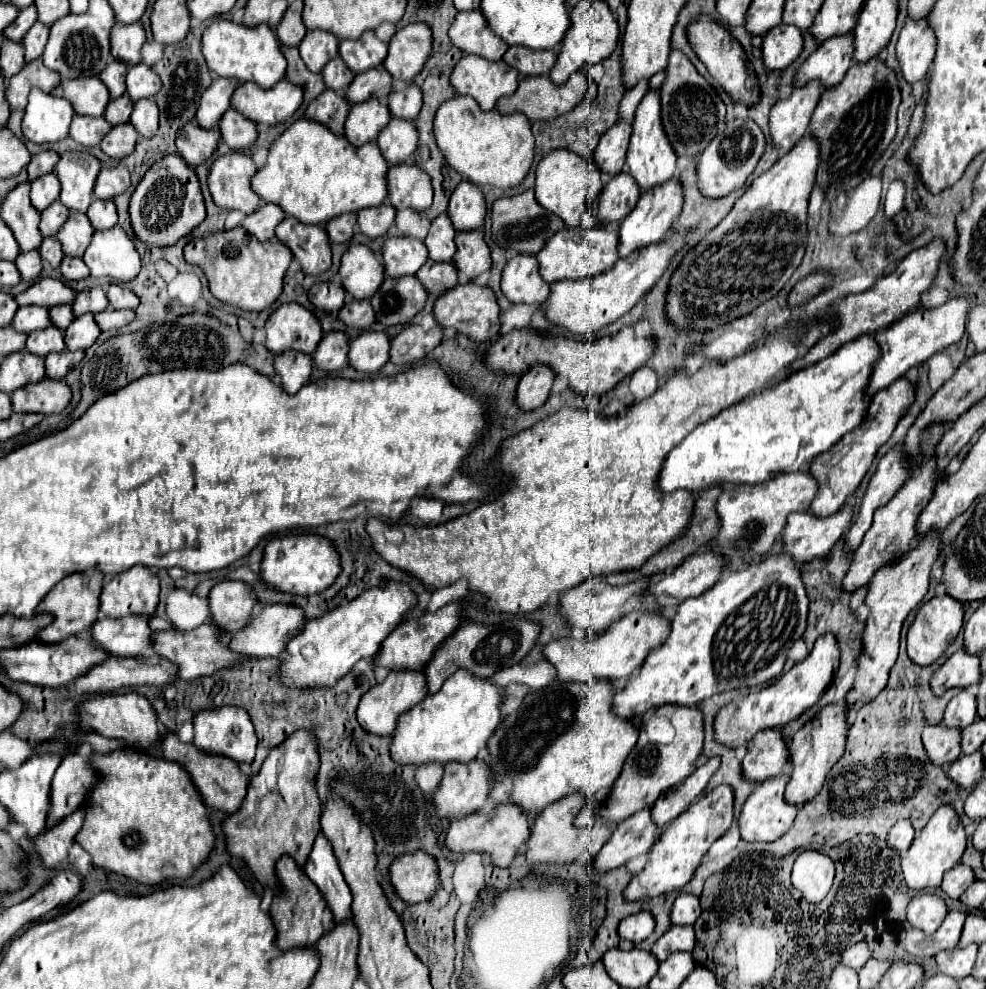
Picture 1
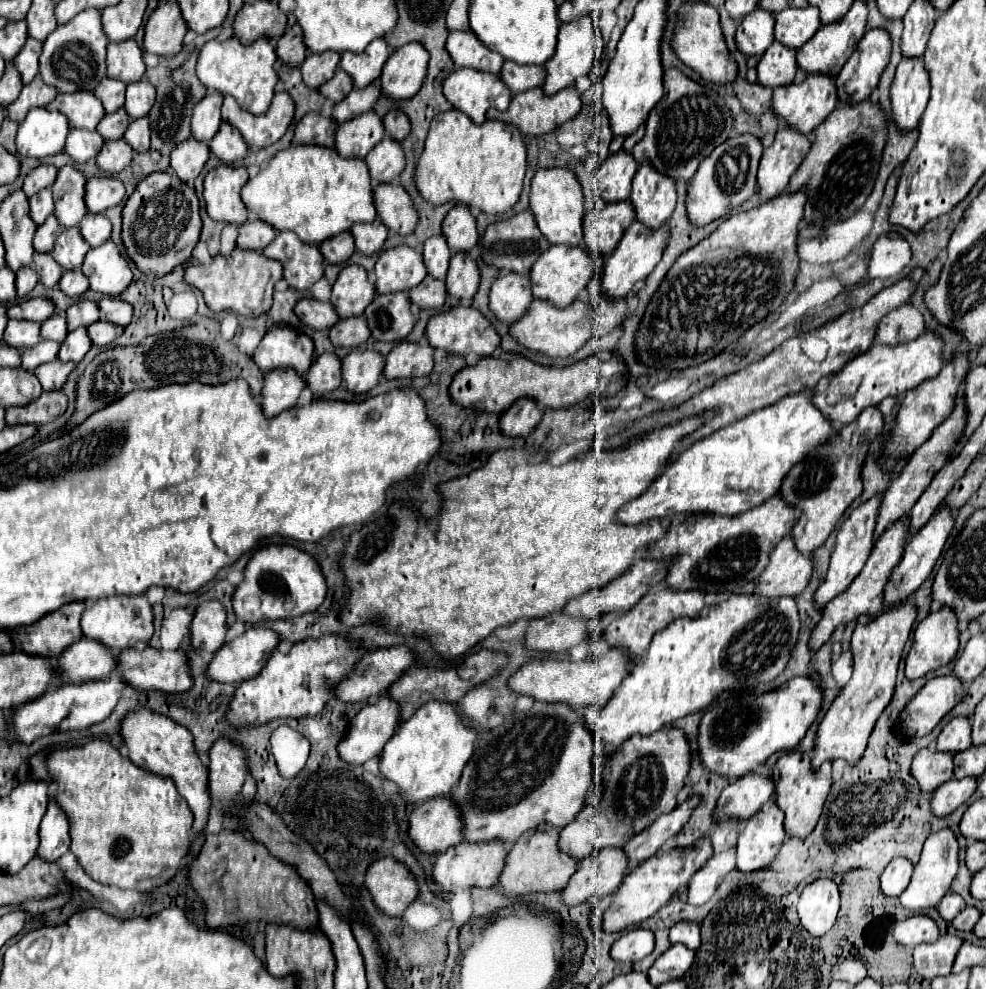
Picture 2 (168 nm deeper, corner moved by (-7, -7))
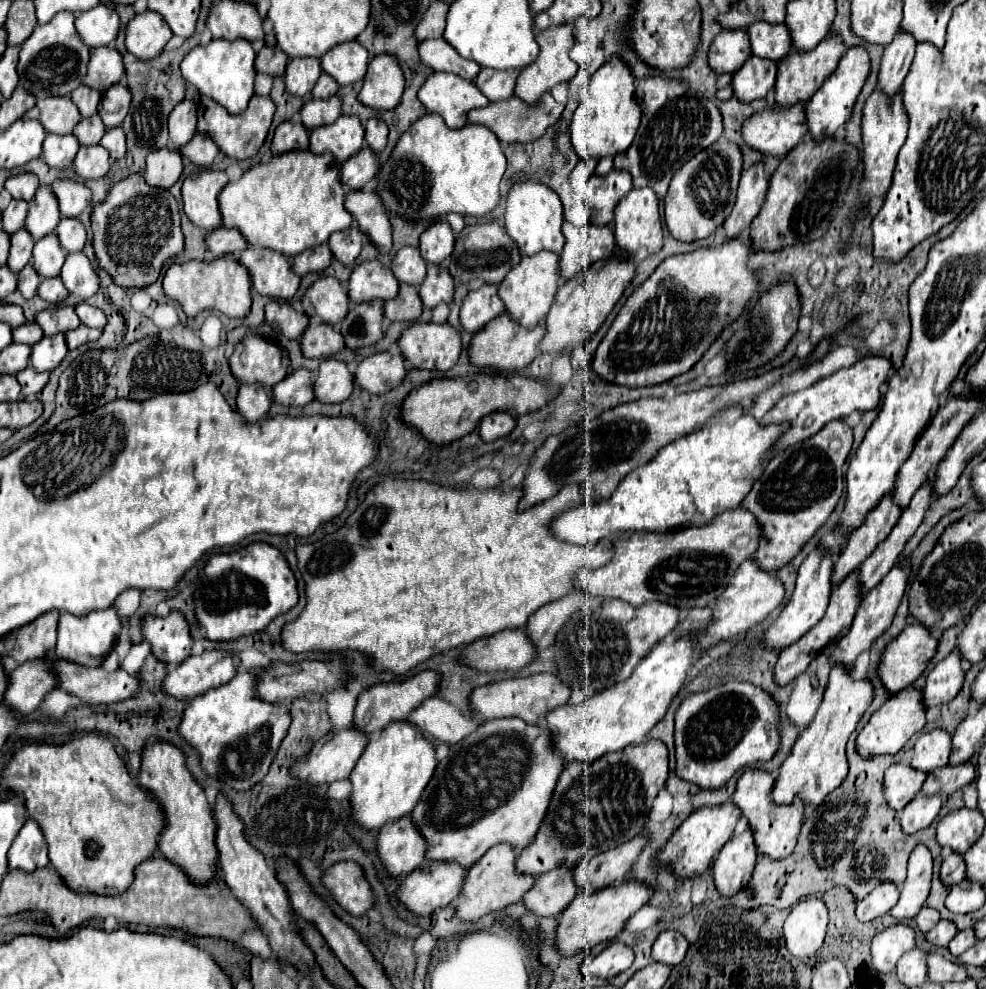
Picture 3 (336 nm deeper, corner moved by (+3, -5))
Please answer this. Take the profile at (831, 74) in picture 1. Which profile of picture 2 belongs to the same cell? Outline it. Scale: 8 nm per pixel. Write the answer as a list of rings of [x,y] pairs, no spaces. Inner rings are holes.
[[[812,74],[800,84],[774,88],[770,110],[776,118],[782,118],[786,126],[794,128],[796,132],[810,134],[824,122],[824,118],[836,108],[836,104],[838,104],[838,96],[834,90],[834,78],[822,78],[822,74]]]

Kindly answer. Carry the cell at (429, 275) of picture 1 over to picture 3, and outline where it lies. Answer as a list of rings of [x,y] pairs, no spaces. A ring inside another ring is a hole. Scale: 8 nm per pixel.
[[[400,284],[400,292],[396,298],[384,302],[384,316],[392,322],[414,322],[422,314],[420,294],[416,286]]]

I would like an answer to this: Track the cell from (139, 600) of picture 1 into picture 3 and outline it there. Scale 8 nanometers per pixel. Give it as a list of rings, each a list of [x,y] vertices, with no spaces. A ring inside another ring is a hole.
[[[106,608],[104,612],[92,610],[88,616],[80,616],[80,618],[68,616],[68,612],[60,612],[56,656],[62,660],[86,664],[86,666],[98,666],[114,648],[120,630],[122,630],[122,616],[118,614],[116,608]]]

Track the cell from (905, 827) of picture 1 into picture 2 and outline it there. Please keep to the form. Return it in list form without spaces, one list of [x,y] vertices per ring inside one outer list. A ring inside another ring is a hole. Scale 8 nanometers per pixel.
[[[894,858],[894,862],[890,862],[890,866],[886,866],[886,870],[880,876],[882,894],[888,898],[898,898],[910,884],[910,876],[910,862],[906,862],[906,858]]]

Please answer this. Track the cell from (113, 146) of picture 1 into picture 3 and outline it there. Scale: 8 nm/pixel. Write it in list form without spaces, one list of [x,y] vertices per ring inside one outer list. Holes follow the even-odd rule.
[[[100,144],[80,148],[74,160],[74,170],[80,178],[92,180],[92,178],[102,178],[110,170],[110,156],[108,150],[102,148]]]

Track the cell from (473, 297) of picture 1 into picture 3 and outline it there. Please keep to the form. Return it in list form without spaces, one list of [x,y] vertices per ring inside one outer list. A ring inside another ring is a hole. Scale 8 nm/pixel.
[[[448,322],[410,324],[402,332],[398,344],[406,360],[410,360],[416,368],[428,370],[450,370],[462,354],[460,330]]]

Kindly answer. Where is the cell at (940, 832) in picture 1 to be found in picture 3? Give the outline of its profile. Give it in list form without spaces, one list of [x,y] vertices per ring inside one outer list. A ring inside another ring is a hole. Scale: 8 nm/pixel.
[[[918,844],[914,852],[910,854],[908,862],[908,876],[902,884],[900,900],[898,904],[890,910],[890,914],[896,920],[906,920],[914,918],[920,908],[924,906],[930,886],[932,886],[932,854],[924,844]]]

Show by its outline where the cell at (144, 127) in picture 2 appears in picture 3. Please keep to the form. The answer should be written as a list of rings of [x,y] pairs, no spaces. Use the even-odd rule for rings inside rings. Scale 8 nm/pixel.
[[[116,126],[116,128],[110,128],[104,138],[100,140],[100,144],[110,152],[110,156],[114,160],[120,160],[126,156],[126,134],[124,134],[124,128],[122,126]]]

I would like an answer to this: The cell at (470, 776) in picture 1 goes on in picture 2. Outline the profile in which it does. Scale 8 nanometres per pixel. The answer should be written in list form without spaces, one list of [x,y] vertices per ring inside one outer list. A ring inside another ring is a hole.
[[[446,796],[434,798],[434,802],[422,802],[412,810],[408,822],[408,836],[422,854],[444,852],[462,842],[458,838],[458,814],[450,810]]]

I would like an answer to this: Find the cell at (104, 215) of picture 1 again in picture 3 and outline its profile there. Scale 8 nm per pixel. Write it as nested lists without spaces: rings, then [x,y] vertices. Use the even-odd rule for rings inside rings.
[[[62,218],[58,228],[56,228],[56,234],[58,234],[60,244],[66,252],[84,250],[84,244],[86,244],[88,236],[86,236],[84,224],[78,218]]]

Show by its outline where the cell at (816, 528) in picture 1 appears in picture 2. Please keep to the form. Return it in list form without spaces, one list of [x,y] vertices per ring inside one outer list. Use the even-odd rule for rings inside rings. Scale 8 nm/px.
[[[786,536],[768,554],[768,566],[758,576],[758,586],[754,586],[752,594],[764,598],[798,596],[806,588],[810,574],[812,558],[798,554],[792,538]]]

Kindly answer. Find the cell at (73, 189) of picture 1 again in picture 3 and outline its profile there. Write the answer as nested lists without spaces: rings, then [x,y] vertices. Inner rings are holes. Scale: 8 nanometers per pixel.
[[[52,186],[38,188],[34,200],[30,202],[26,228],[34,240],[40,240],[56,230],[56,224],[62,220],[56,196],[52,196]]]

